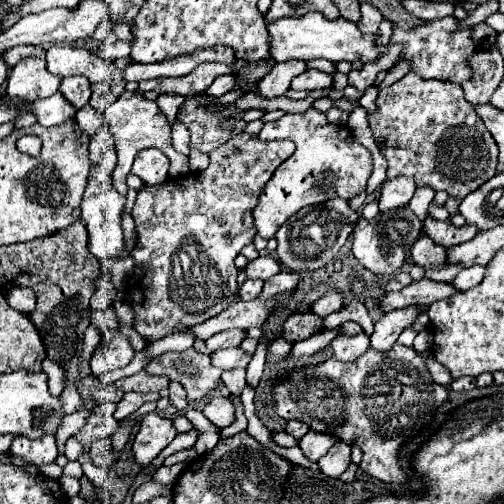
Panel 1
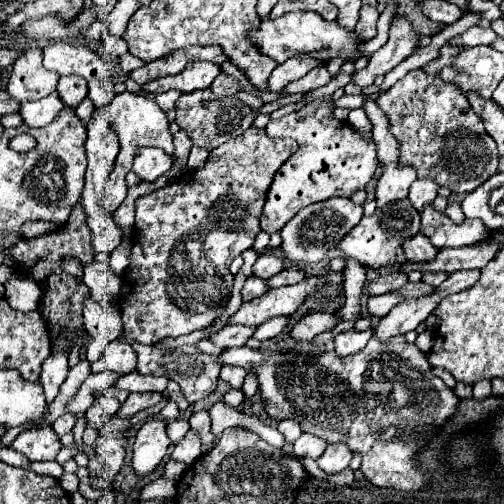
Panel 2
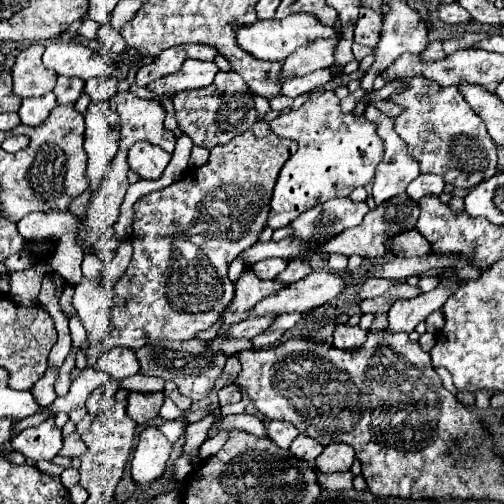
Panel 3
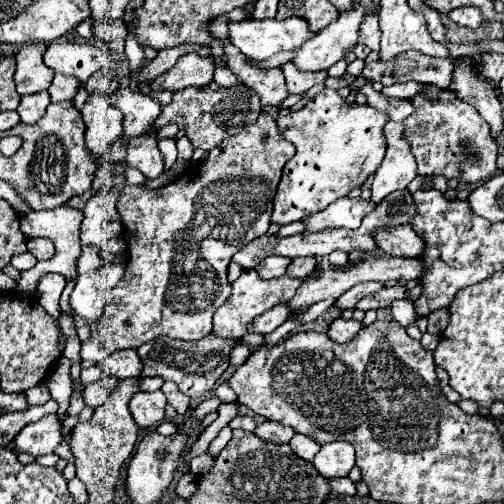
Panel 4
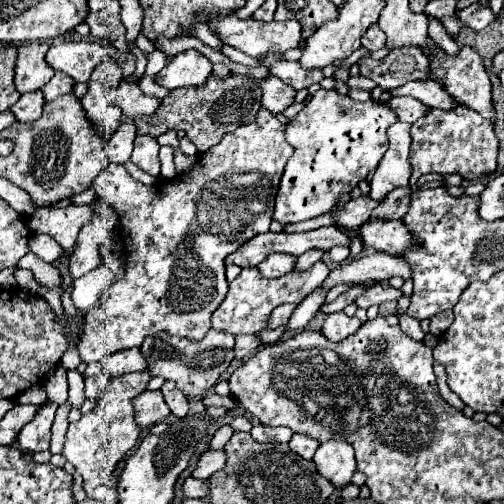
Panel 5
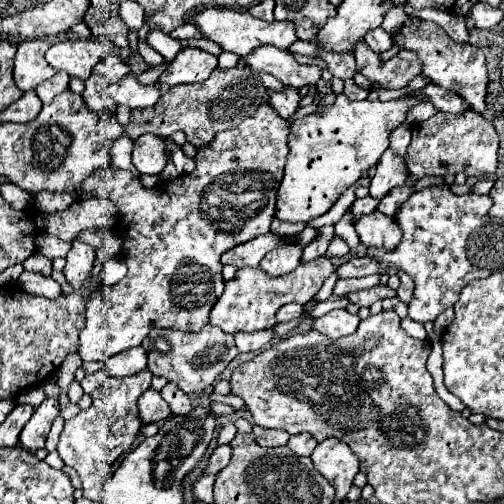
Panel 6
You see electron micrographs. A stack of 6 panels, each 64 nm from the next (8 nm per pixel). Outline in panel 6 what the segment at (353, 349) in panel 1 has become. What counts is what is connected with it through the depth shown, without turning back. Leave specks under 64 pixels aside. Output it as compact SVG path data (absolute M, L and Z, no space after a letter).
M340 308L340 310L332 310L328 312L326 316L322 318L316 318L310 328L312 330L318 330L322 334L326 334L328 338L332 340L338 340L342 336L348 336L348 334L354 334L356 328L358 328L358 322L360 318L356 314L350 314L346 308Z

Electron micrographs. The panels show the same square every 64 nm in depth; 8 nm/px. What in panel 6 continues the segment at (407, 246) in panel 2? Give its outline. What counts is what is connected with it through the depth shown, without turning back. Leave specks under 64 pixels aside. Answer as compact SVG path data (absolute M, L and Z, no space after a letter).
M378 210L368 216L362 216L360 220L354 220L354 226L360 236L360 242L364 242L366 246L378 246L378 248L392 250L402 240L402 232L398 224L390 216L384 216Z

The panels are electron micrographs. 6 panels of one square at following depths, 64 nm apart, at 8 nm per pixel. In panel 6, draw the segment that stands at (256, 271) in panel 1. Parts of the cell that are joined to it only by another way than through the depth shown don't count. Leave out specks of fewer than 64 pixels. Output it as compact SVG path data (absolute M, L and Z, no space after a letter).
M280 244L280 248L274 248L264 256L260 268L270 276L284 276L300 264L302 250L304 248L300 248L300 244Z

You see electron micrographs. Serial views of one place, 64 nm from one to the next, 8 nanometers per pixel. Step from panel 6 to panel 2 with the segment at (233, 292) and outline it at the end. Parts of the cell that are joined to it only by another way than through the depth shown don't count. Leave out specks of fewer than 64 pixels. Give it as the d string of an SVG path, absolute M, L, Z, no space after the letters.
M250 276L250 278L246 278L246 282L244 282L244 286L242 286L242 300L244 300L244 302L254 300L254 298L266 294L268 290L270 290L268 282L264 282L264 280L256 278L256 276Z

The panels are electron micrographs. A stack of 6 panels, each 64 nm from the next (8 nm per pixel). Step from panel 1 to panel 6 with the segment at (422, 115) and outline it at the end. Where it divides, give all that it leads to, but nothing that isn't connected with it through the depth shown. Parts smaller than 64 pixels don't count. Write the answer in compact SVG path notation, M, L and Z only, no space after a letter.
M468 110L460 114L444 114L428 118L426 122L412 126L412 142L406 152L406 166L416 180L424 176L446 176L464 172L466 176L486 178L496 172L498 164L498 136L488 120Z

